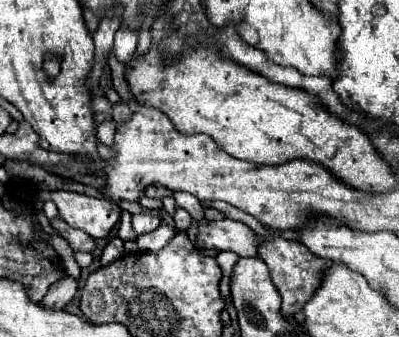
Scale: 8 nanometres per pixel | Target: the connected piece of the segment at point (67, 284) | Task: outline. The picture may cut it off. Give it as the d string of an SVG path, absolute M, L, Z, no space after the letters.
M63 275L59 281L55 281L47 295L43 297L43 301L47 303L47 307L57 307L57 309L63 309L65 303L69 303L77 293L77 279L75 277L69 277L69 275Z

